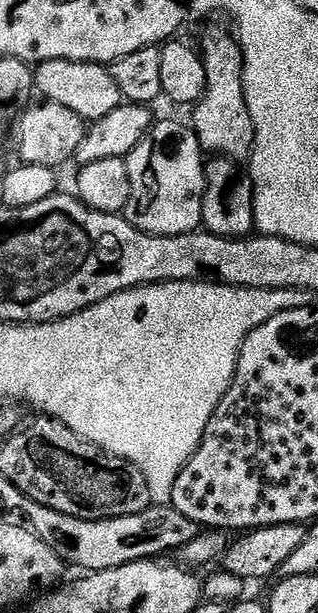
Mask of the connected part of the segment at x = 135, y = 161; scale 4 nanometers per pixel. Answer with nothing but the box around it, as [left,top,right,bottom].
[125,120,205,236]

